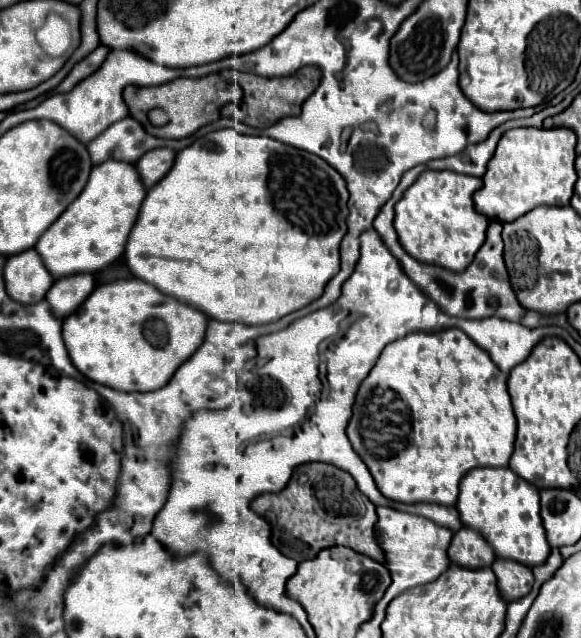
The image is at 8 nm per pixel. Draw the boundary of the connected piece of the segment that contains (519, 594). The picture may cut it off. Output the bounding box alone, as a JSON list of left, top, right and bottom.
[491,558,533,602]

